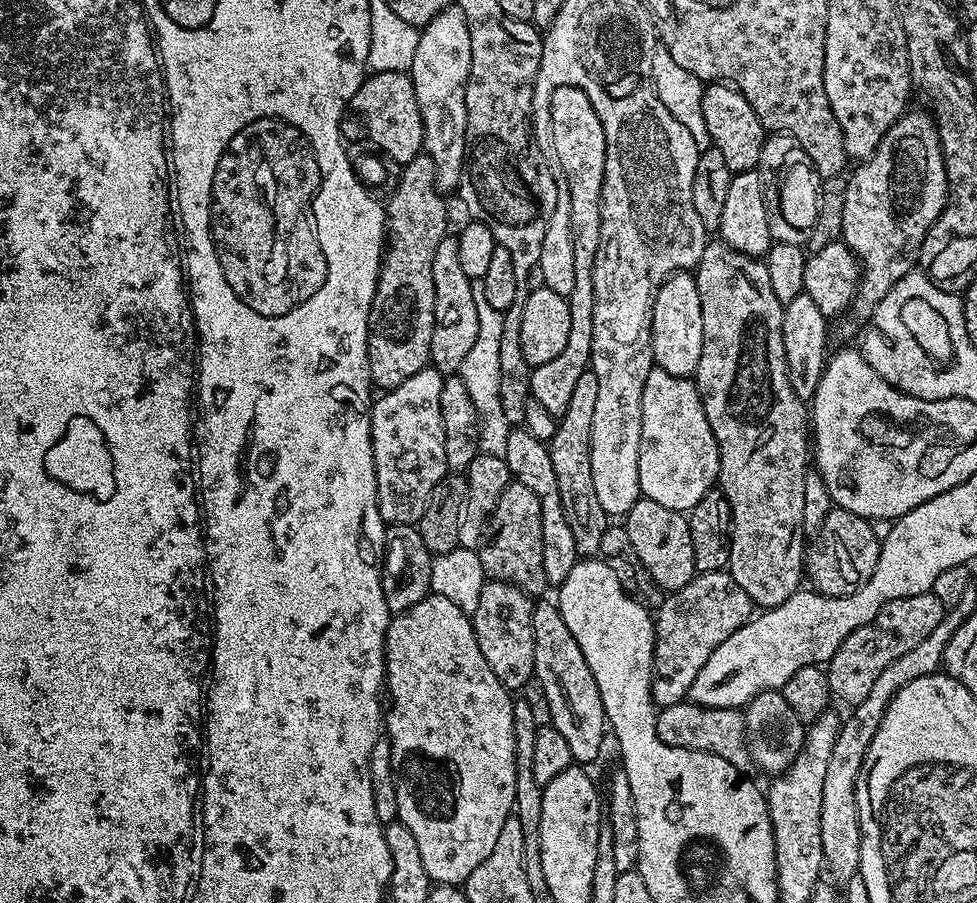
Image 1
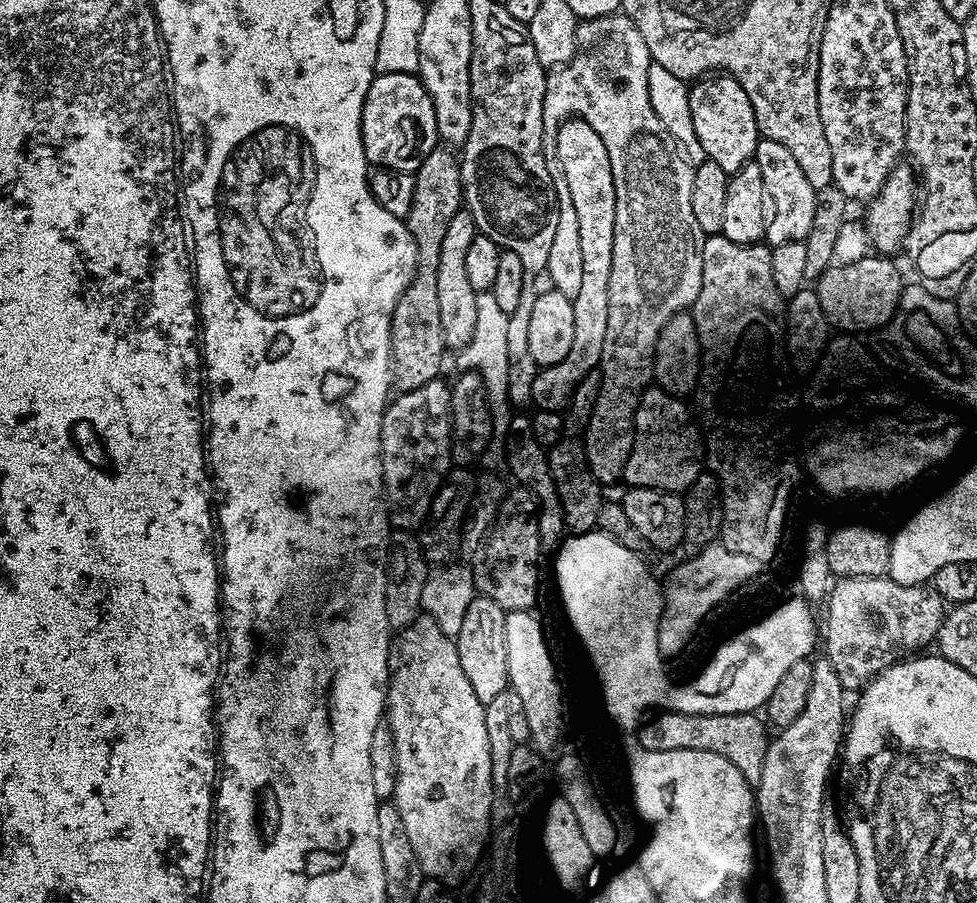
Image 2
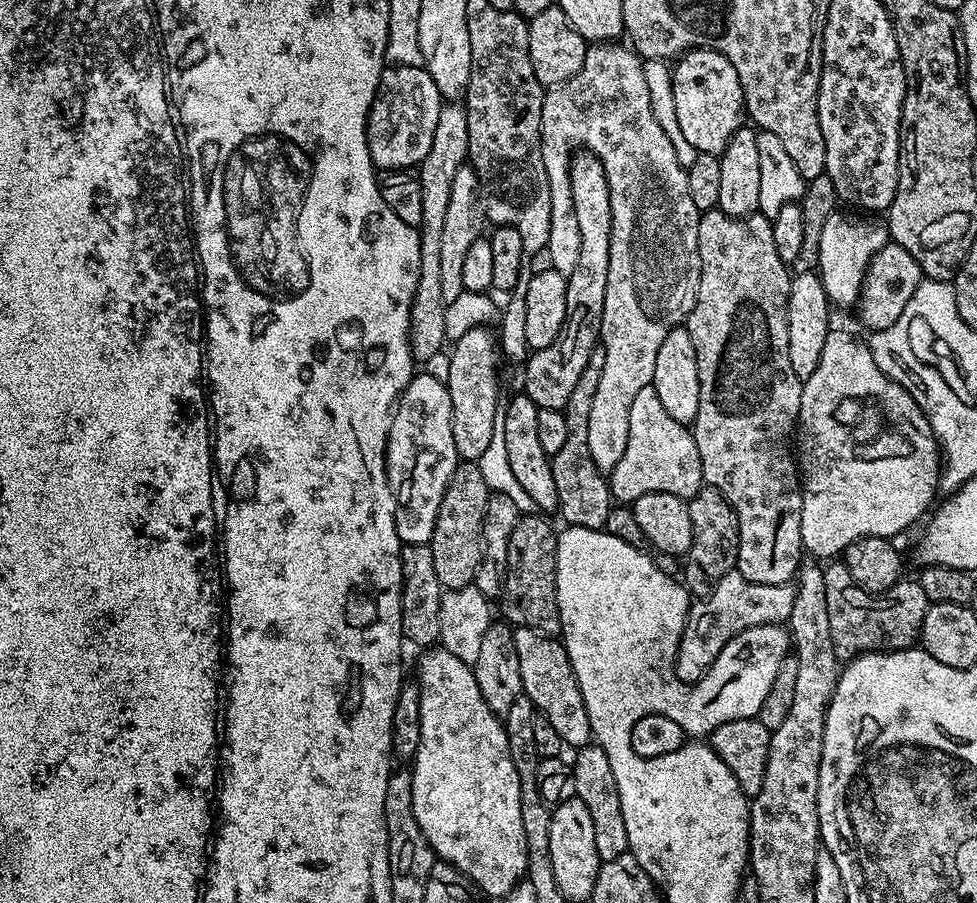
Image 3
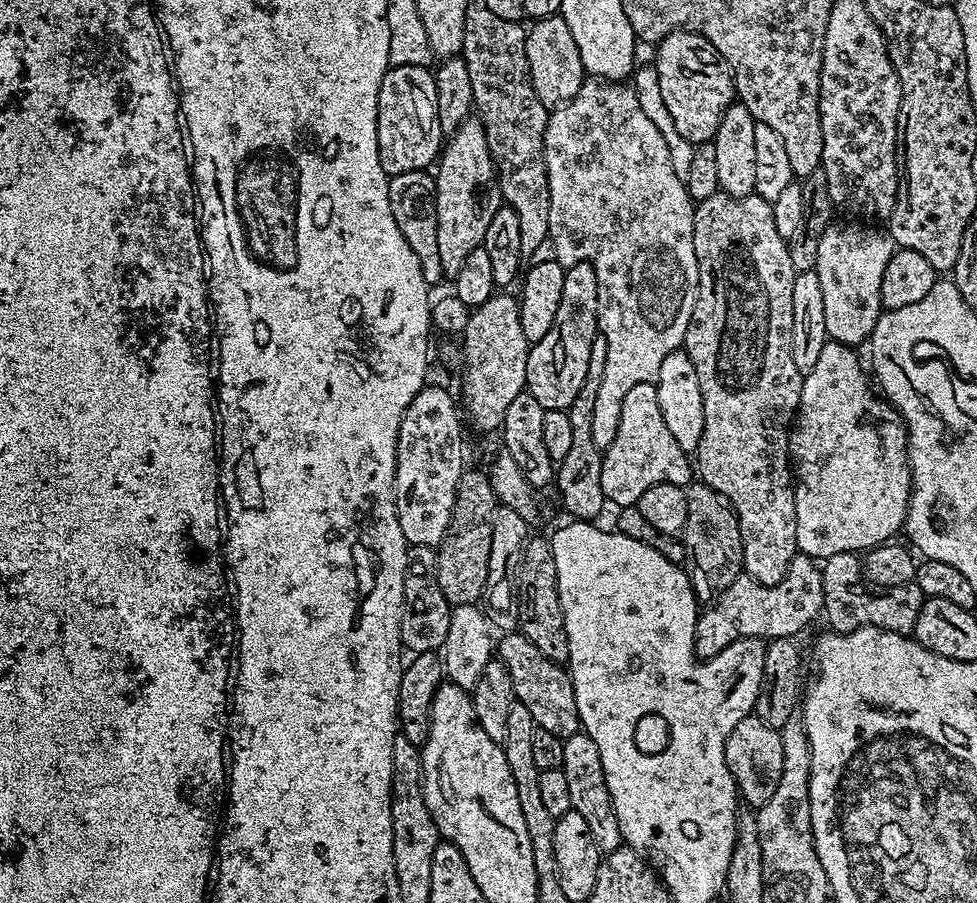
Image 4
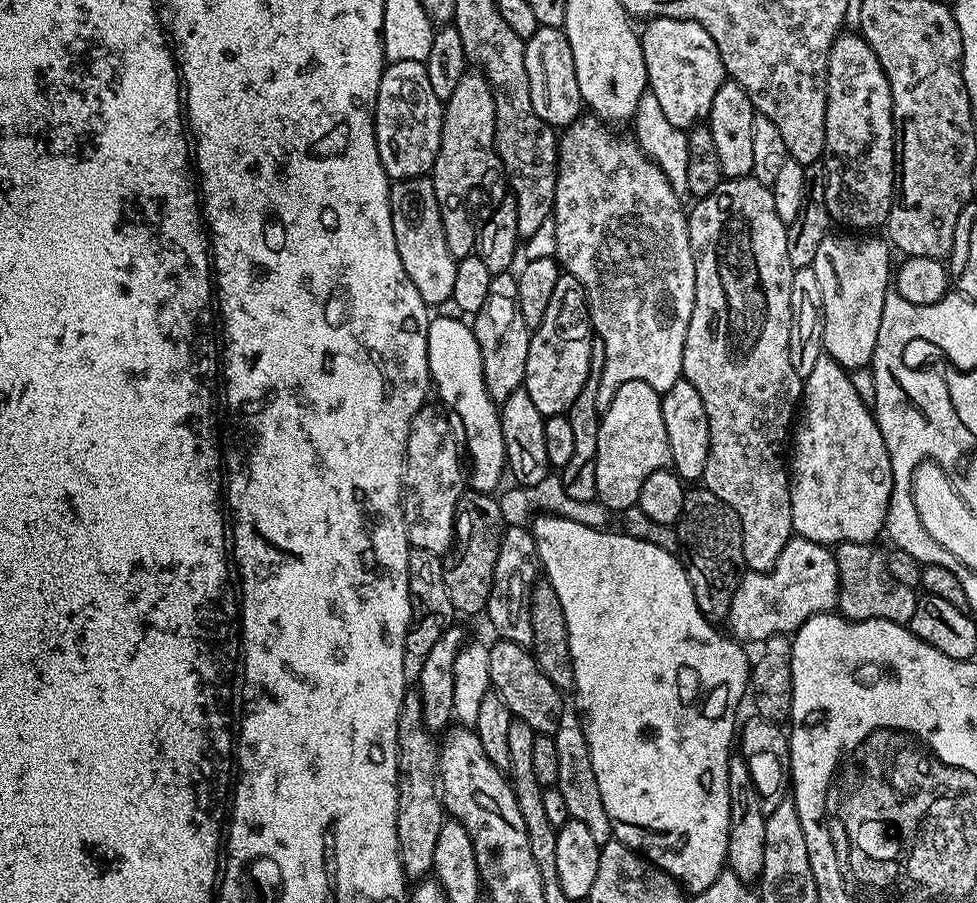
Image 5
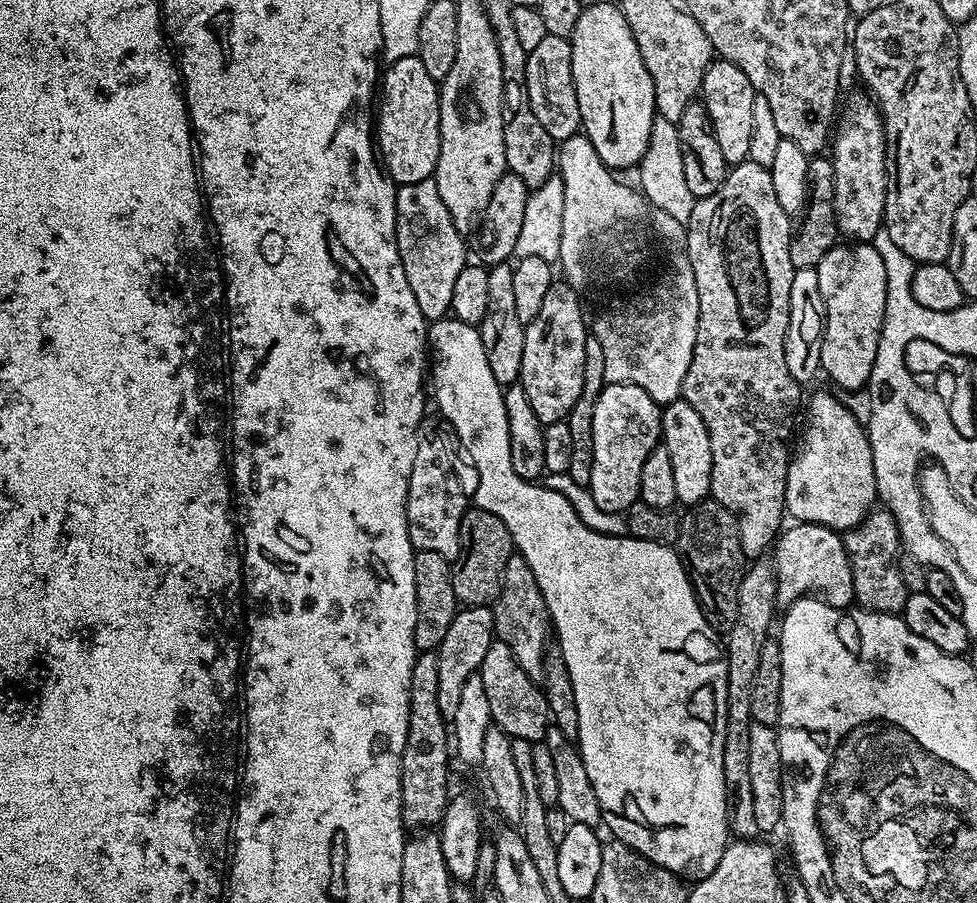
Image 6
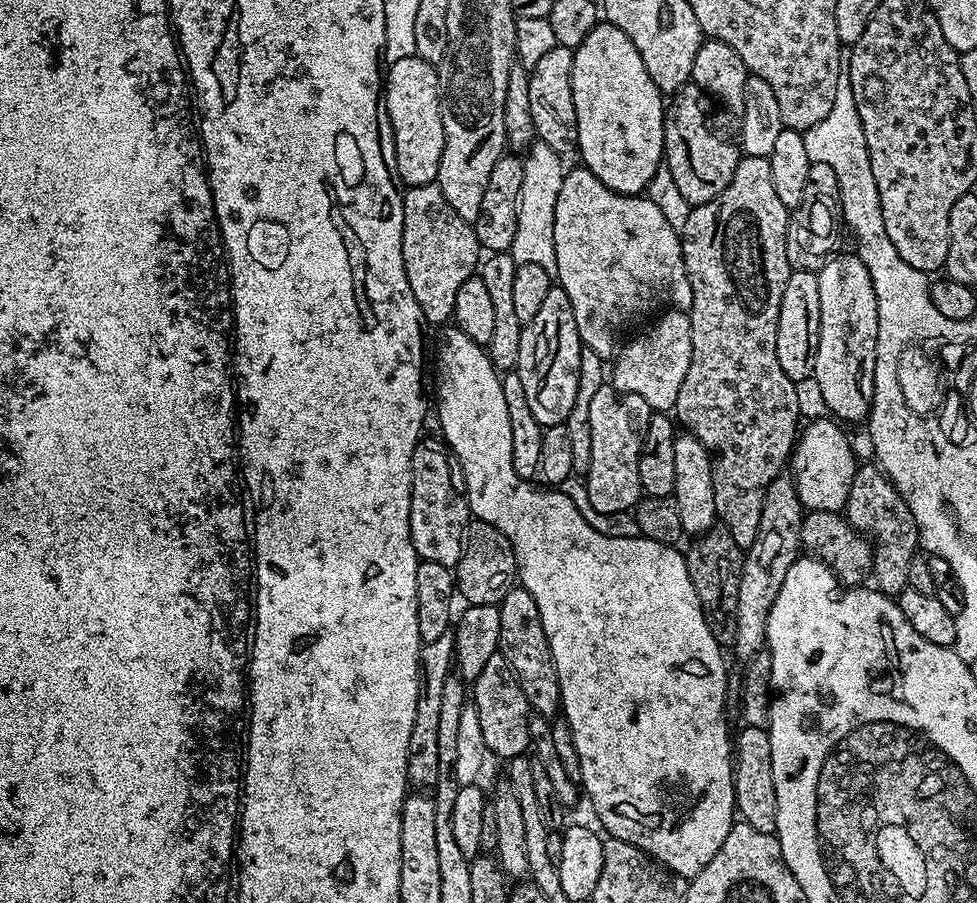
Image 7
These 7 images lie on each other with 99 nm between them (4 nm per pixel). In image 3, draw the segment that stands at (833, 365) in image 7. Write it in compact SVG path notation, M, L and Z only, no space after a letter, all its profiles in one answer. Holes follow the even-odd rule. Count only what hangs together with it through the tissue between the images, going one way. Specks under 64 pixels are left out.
M837 210L822 226L822 242L818 242L818 275L828 295L829 305L848 308L860 299L864 275L878 250L890 242L887 223L857 214L852 210ZM856 215L856 216L855 216ZM865 216L865 217L864 217ZM872 219L872 220L867 220Z

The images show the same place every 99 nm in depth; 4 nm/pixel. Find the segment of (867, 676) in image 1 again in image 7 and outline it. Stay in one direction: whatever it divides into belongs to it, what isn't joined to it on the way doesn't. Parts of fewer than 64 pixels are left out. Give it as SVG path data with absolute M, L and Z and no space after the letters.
M861 463L857 467L848 495L846 519L874 545L871 579L876 591L893 598L899 597L901 590L908 587L910 562L918 555L920 535L914 514L910 514L910 506L906 506L891 478L875 463Z

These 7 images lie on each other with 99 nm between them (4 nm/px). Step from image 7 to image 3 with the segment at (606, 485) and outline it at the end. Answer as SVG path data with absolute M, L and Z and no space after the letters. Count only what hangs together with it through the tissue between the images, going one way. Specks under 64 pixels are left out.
M651 386L638 390L634 394L634 406L630 406L630 438L626 438L626 450L610 473L613 501L631 506L642 494L655 492L691 498L703 484L702 458L698 458L698 446L689 425L674 422L666 414Z

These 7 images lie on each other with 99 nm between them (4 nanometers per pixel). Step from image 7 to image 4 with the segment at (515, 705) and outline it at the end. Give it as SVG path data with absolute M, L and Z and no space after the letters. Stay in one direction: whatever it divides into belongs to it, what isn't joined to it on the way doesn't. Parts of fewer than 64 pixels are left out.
M518 630L503 633L499 637L498 658L510 674L515 700L522 702L522 706L530 710L530 718L534 718L537 728L550 730L550 734L562 741L581 731L572 677L561 665L550 662L550 658L542 655L538 646L534 646Z

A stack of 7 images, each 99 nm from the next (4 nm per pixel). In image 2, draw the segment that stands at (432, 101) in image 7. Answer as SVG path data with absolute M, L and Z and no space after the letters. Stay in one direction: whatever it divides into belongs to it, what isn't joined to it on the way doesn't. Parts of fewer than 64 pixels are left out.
M381 72L374 79L362 106L360 131L364 134L364 147L380 148L385 161L392 162L395 156L408 156L412 148L423 149L428 132L424 127L434 125L434 106L419 75L411 72Z

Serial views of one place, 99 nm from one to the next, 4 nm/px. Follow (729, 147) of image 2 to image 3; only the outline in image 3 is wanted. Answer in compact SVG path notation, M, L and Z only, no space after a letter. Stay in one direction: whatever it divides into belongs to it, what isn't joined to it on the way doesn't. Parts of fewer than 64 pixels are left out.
M694 48L683 53L671 69L674 111L678 114L682 138L686 138L696 152L719 156L746 120L744 91L742 82L738 82L738 70L712 48Z

